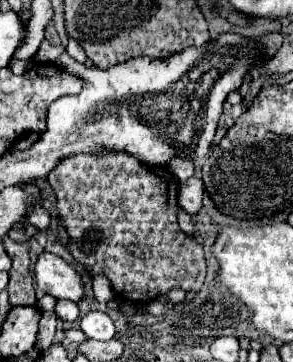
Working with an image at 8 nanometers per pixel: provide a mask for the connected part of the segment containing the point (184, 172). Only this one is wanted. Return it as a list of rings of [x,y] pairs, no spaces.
[[[173,158],[173,160],[171,160],[171,172],[173,172],[177,178],[185,180],[185,178],[189,178],[189,176],[193,174],[193,162],[187,160],[187,158]]]

